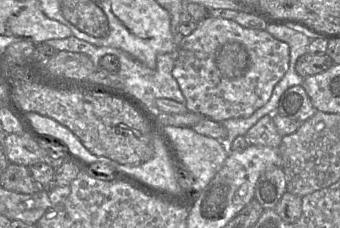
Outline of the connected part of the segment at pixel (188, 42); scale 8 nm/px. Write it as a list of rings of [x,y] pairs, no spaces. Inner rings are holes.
[[[206,16],[188,36],[177,38],[176,60],[172,75],[182,91],[189,112],[222,122],[230,118],[246,118],[264,106],[274,87],[289,68],[290,47],[263,29],[246,28],[233,19]]]

